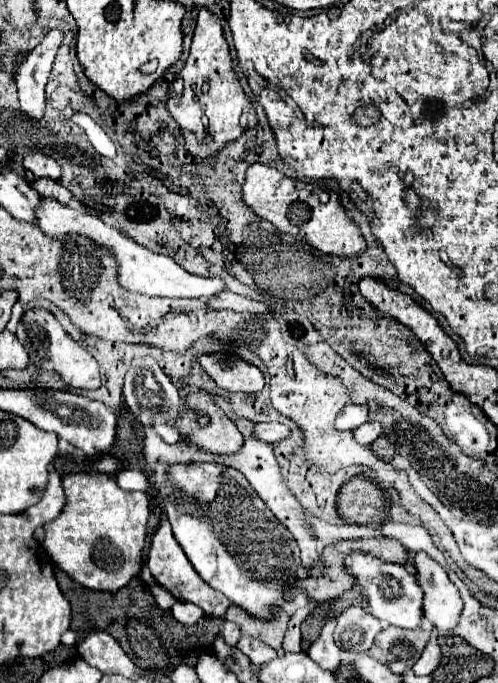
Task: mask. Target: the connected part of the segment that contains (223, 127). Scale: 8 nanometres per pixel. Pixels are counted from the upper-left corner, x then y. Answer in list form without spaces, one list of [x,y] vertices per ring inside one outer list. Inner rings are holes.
[[[207,8],[199,12],[191,52],[181,70],[181,78],[185,84],[181,104],[175,106],[173,100],[167,100],[165,106],[173,120],[179,124],[185,150],[193,158],[205,160],[215,156],[223,146],[237,140],[245,130],[257,124],[255,108],[251,100],[245,96],[239,78],[233,72],[229,46],[223,36],[223,26],[219,18],[211,14]]]

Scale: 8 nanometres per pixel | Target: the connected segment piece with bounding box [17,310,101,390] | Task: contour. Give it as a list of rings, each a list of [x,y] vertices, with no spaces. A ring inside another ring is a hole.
[[[31,310],[25,314],[19,322],[17,328],[17,338],[25,346],[31,364],[35,364],[41,370],[55,372],[69,388],[81,388],[81,390],[97,390],[101,386],[101,376],[99,376],[99,366],[95,358],[81,348],[55,320],[55,316],[47,310]]]

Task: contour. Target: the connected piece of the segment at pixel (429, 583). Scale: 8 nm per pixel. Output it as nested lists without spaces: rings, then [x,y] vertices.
[[[427,554],[415,556],[417,584],[423,588],[423,616],[437,630],[451,630],[463,610],[457,586],[449,580],[447,572]]]

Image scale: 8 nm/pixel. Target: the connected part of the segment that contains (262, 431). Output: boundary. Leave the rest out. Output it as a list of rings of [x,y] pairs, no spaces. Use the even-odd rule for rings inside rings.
[[[267,422],[267,424],[253,424],[253,436],[261,442],[275,444],[281,438],[289,436],[289,428],[279,424],[279,422]]]

